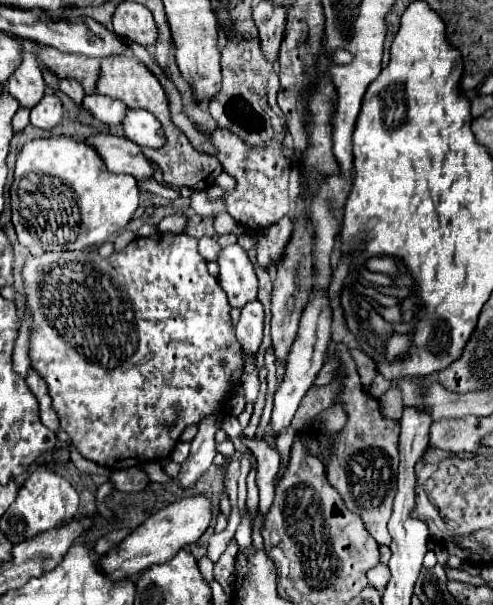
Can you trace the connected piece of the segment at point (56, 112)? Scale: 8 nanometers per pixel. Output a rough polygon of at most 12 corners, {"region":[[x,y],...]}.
{"region":[[46,94],[30,110],[30,122],[42,130],[60,124],[64,108],[58,96]]}

